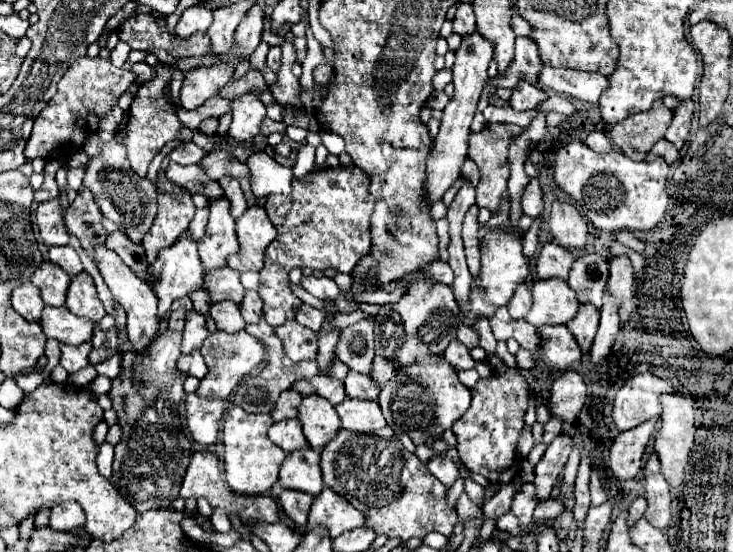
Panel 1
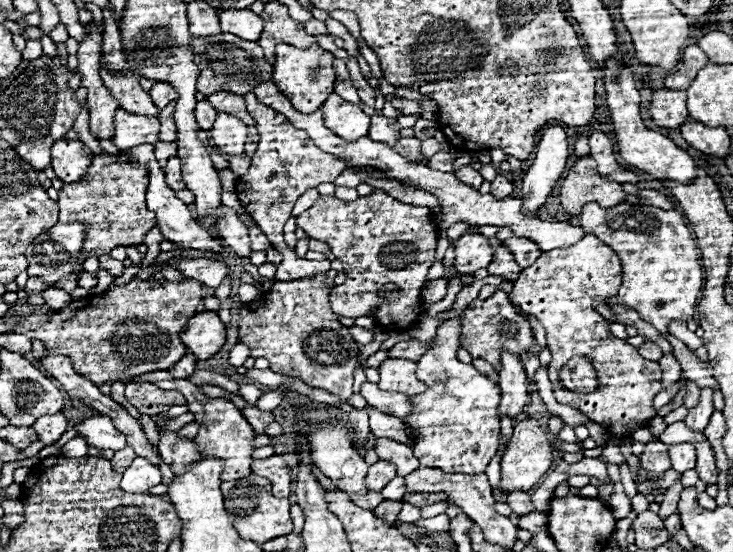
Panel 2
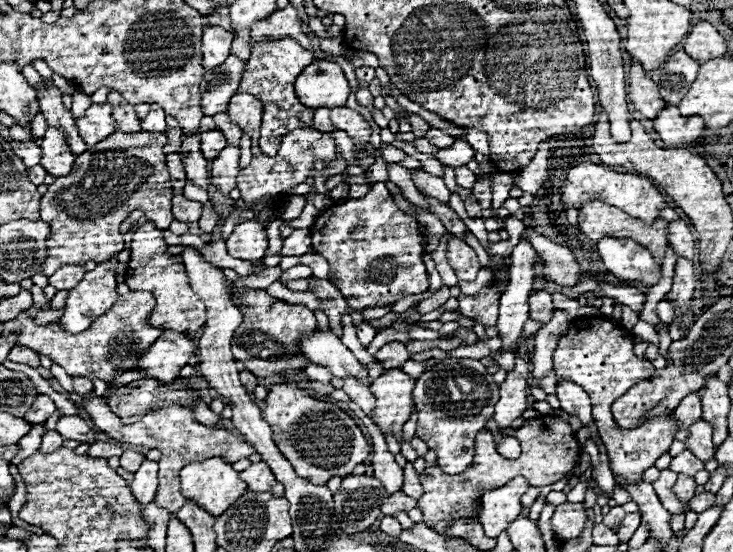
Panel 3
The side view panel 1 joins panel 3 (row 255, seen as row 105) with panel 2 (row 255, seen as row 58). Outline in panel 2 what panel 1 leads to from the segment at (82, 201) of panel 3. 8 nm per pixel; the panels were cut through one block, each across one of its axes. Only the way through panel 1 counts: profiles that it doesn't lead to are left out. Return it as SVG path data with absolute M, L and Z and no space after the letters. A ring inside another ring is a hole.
M100 152L78 182L62 186L58 196L58 222L82 222L86 226L86 240L82 256L76 256L78 260L86 260L88 256L100 258L118 246L144 244L144 236L156 226L154 212L146 208L146 180L148 168L128 162L124 152L118 156Z

